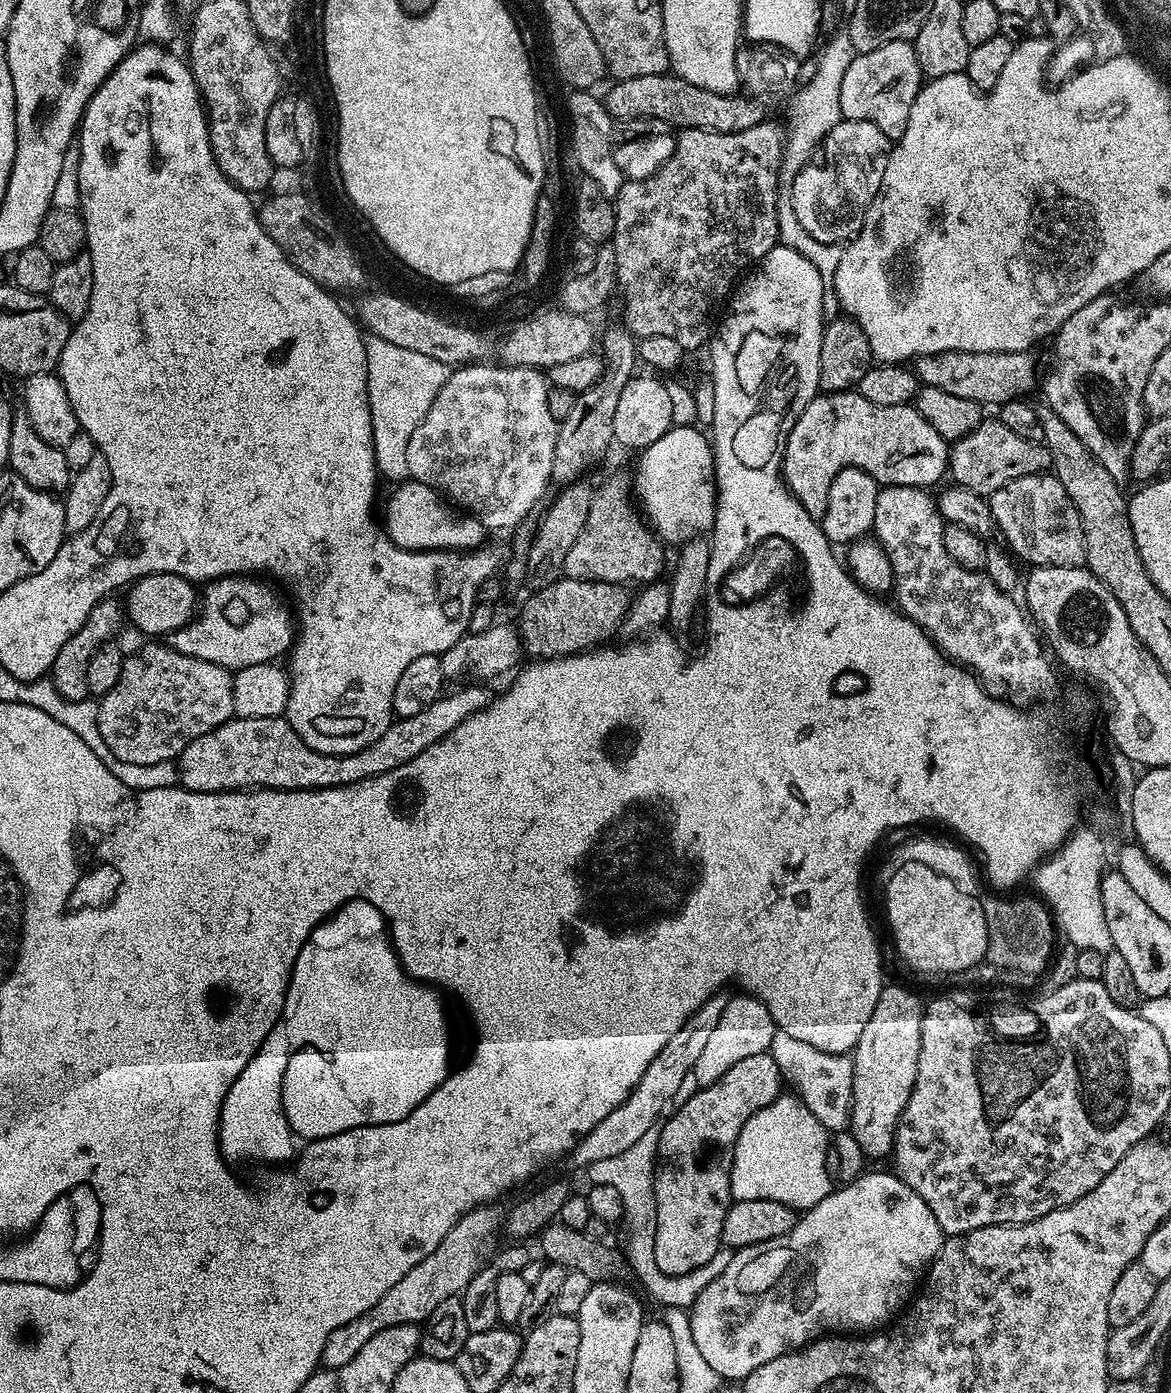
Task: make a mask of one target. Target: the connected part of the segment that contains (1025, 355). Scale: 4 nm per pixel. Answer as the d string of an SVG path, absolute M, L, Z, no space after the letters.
M946 350L935 352L932 356L918 356L914 360L914 371L921 385L933 384L938 390L946 390L946 394L954 394L958 398L970 398L981 406L999 406L1005 400L1027 397L1032 387L1037 387L1036 360L1031 351L1026 352L967 352L966 350Z

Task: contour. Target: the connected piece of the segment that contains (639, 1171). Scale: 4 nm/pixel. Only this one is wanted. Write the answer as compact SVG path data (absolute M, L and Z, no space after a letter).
M657 1121L650 1126L634 1142L629 1149L613 1158L602 1158L599 1162L588 1165L586 1175L588 1182L593 1185L611 1186L622 1196L623 1208L635 1226L626 1254L628 1262L642 1284L643 1288L659 1303L661 1307L680 1307L689 1309L698 1294L722 1274L722 1270L729 1266L733 1260L733 1249L721 1247L704 1266L692 1270L689 1274L668 1275L658 1270L657 1258L654 1256L654 1236L656 1231L656 1195L654 1194L653 1182L655 1180L656 1155L660 1149L660 1138L663 1123Z

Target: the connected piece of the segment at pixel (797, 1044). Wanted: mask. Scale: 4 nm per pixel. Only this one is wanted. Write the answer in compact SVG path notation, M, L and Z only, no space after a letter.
M777 1029L769 1048L785 1085L792 1086L807 1109L829 1132L843 1131L851 1121L853 1062L849 1055L826 1052Z

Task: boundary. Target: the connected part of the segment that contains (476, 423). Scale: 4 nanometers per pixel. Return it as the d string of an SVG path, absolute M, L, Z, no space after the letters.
M477 362L449 371L446 386L438 390L434 406L418 422L406 450L408 475L475 516L485 529L515 529L544 496L552 480L558 421L550 414L549 381L541 369Z

